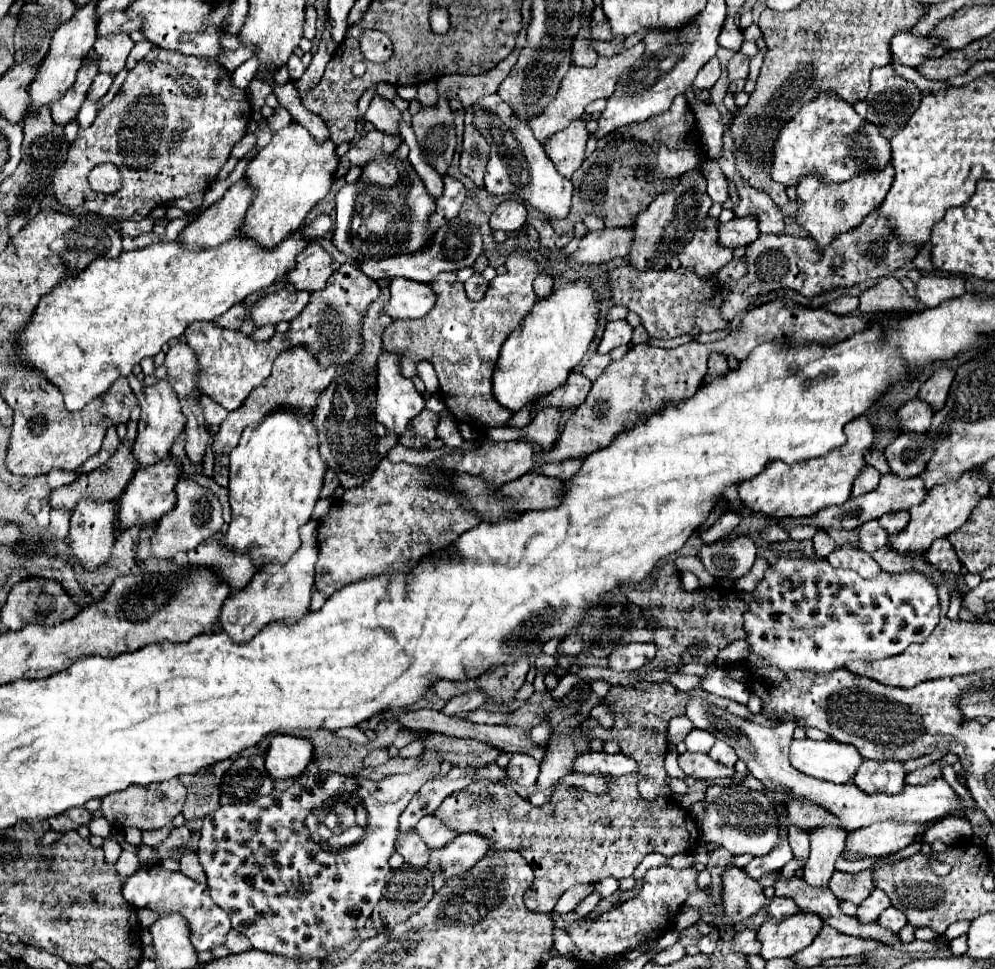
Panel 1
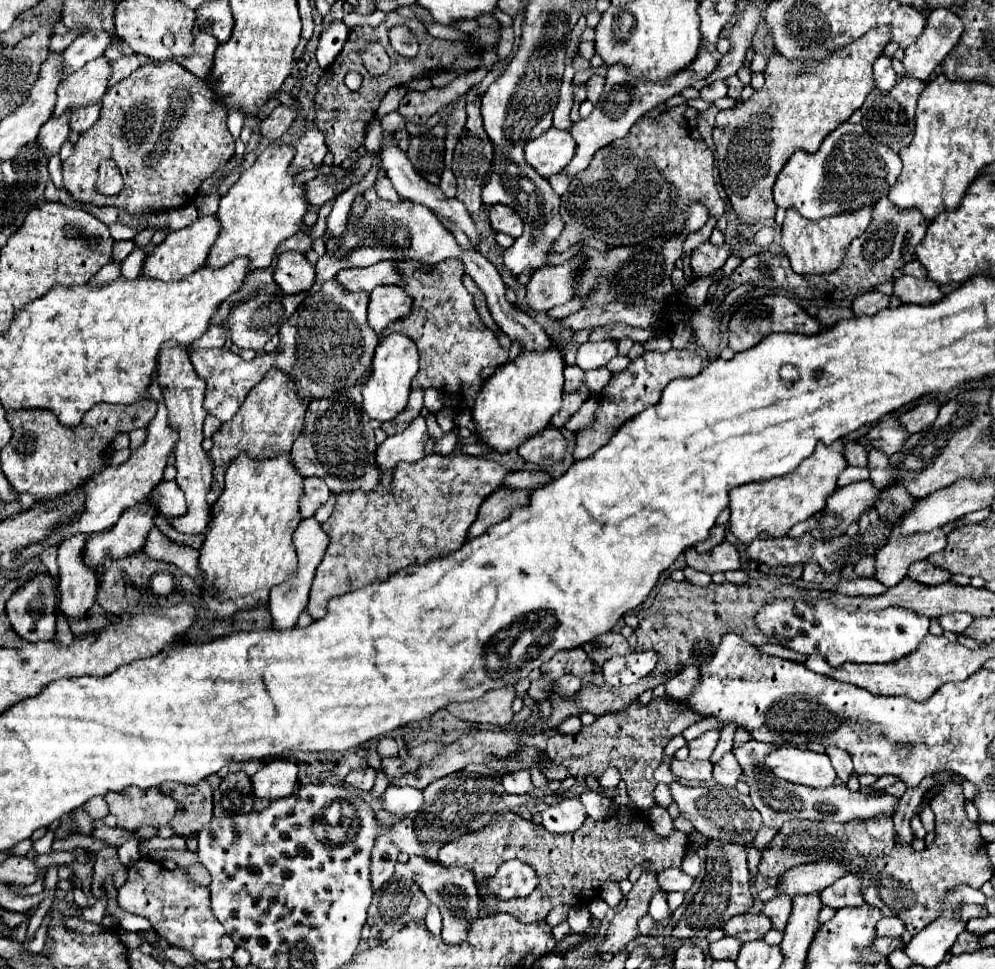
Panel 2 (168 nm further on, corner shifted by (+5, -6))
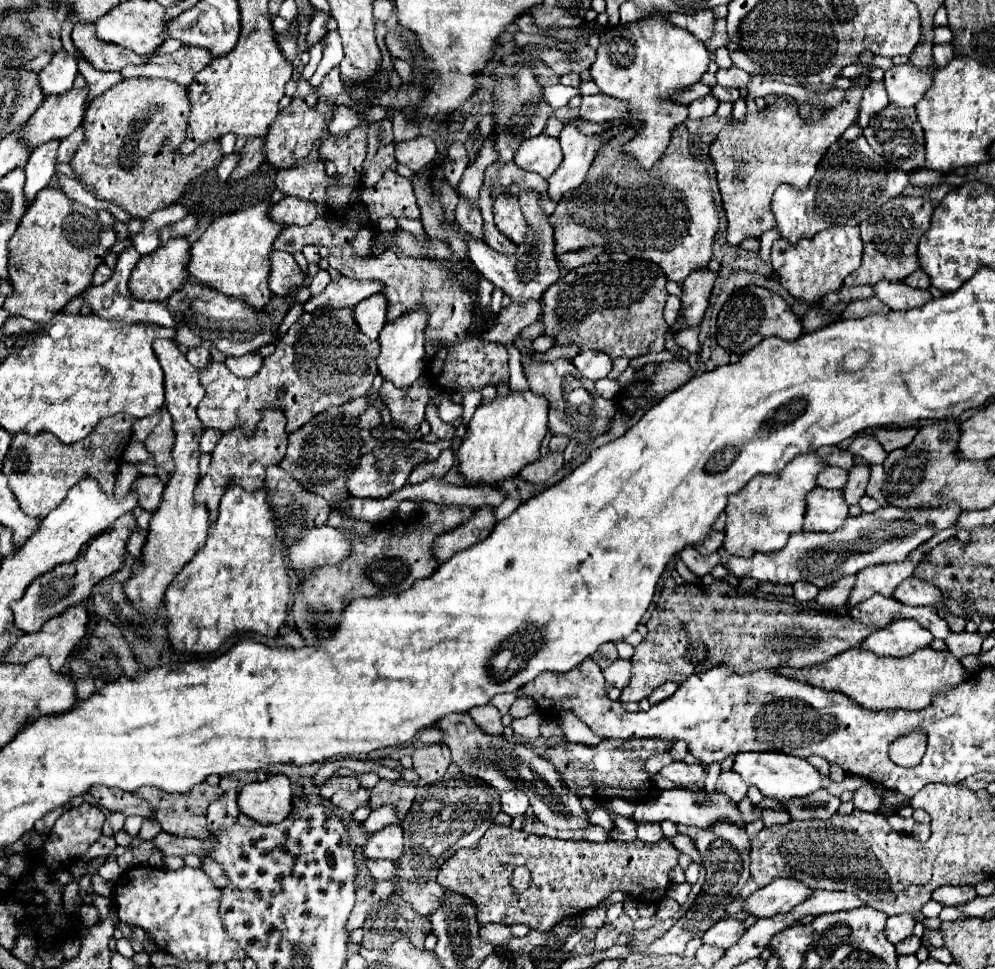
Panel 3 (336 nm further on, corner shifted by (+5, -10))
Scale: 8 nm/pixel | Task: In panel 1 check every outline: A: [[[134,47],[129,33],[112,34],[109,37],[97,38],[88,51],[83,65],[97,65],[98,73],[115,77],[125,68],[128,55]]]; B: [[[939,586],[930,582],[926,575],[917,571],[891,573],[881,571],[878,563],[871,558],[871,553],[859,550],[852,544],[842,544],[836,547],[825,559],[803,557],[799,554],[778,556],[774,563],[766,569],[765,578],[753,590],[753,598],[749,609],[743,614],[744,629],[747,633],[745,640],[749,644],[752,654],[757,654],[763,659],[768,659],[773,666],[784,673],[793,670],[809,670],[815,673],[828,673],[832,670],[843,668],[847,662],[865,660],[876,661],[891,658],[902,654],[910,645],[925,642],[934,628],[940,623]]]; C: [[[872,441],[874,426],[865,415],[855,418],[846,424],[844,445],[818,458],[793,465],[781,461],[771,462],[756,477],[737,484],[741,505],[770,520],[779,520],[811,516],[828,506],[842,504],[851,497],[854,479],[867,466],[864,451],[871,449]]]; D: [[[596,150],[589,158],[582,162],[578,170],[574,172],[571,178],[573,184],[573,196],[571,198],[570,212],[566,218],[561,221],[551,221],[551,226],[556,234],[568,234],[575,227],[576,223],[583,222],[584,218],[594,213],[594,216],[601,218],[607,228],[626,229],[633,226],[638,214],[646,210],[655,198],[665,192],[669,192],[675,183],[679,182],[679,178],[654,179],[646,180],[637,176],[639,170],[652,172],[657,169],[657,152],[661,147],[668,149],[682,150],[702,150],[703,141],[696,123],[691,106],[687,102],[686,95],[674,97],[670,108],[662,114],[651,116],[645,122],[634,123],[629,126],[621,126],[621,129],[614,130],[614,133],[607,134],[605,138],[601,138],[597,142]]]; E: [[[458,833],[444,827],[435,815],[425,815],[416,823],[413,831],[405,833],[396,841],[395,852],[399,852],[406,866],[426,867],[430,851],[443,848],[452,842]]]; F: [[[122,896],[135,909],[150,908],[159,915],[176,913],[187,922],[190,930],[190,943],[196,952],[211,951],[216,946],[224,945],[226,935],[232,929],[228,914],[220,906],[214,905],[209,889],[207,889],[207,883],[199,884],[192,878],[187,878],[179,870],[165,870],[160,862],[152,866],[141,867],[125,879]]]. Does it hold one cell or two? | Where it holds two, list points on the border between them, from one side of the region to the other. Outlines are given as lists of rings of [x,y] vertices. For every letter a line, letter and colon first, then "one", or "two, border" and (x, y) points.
A: one
B: two, border (824, 559), (834, 567), (852, 569), (865, 578), (876, 575), (880, 570)
C: one
D: one
E: two, border (413, 830), (421, 840), (430, 850)
F: one

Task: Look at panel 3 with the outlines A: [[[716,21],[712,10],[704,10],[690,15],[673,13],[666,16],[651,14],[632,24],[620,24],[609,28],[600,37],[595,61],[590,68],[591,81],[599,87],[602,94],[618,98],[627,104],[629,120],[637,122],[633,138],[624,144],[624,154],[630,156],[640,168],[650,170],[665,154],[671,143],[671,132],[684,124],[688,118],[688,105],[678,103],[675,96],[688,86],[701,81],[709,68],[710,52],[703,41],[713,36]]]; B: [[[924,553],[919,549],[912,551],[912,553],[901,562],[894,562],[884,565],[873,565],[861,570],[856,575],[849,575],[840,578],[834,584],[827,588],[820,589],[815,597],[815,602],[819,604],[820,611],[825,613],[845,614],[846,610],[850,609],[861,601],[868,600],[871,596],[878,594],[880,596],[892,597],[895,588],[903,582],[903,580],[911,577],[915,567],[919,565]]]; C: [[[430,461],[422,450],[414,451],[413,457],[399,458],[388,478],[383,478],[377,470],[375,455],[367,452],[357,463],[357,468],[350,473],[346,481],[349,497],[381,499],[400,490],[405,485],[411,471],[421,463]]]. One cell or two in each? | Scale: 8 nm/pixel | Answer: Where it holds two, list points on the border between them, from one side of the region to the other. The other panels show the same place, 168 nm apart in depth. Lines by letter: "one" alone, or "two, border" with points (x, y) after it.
A: two, border (664, 16), (663, 19), (666, 22), (686, 29), (702, 41)
B: two, border (856, 575), (852, 589), (847, 596), (846, 609)
C: one

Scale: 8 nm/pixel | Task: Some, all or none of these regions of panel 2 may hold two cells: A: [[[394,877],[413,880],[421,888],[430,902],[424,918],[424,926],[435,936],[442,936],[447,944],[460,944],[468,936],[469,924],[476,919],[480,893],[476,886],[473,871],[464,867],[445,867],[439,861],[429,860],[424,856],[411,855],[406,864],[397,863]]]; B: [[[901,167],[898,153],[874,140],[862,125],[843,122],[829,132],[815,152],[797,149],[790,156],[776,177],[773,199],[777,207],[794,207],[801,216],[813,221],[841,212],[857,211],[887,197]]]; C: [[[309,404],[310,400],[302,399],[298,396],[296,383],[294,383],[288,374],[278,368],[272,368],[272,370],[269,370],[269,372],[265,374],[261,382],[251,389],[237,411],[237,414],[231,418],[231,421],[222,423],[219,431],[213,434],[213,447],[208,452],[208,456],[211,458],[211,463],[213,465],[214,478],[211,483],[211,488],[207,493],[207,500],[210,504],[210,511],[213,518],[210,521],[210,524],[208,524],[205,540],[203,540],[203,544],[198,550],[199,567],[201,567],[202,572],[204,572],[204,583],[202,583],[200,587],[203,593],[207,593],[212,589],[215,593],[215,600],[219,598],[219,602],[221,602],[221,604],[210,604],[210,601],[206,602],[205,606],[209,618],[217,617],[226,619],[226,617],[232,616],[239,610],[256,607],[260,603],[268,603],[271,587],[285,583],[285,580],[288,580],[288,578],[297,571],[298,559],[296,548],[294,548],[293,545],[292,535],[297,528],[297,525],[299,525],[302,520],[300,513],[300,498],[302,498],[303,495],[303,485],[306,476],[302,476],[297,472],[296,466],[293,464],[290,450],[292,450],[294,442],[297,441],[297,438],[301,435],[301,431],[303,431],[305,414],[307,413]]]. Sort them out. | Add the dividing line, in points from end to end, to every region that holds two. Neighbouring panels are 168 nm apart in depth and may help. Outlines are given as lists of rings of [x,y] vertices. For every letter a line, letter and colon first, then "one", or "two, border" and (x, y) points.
A: two, border (430, 904), (432, 903), (437, 908), (441, 916), (440, 934)
B: one
C: two, border (289, 452), (253, 457), (242, 450), (226, 467), (223, 489), (211, 507)

